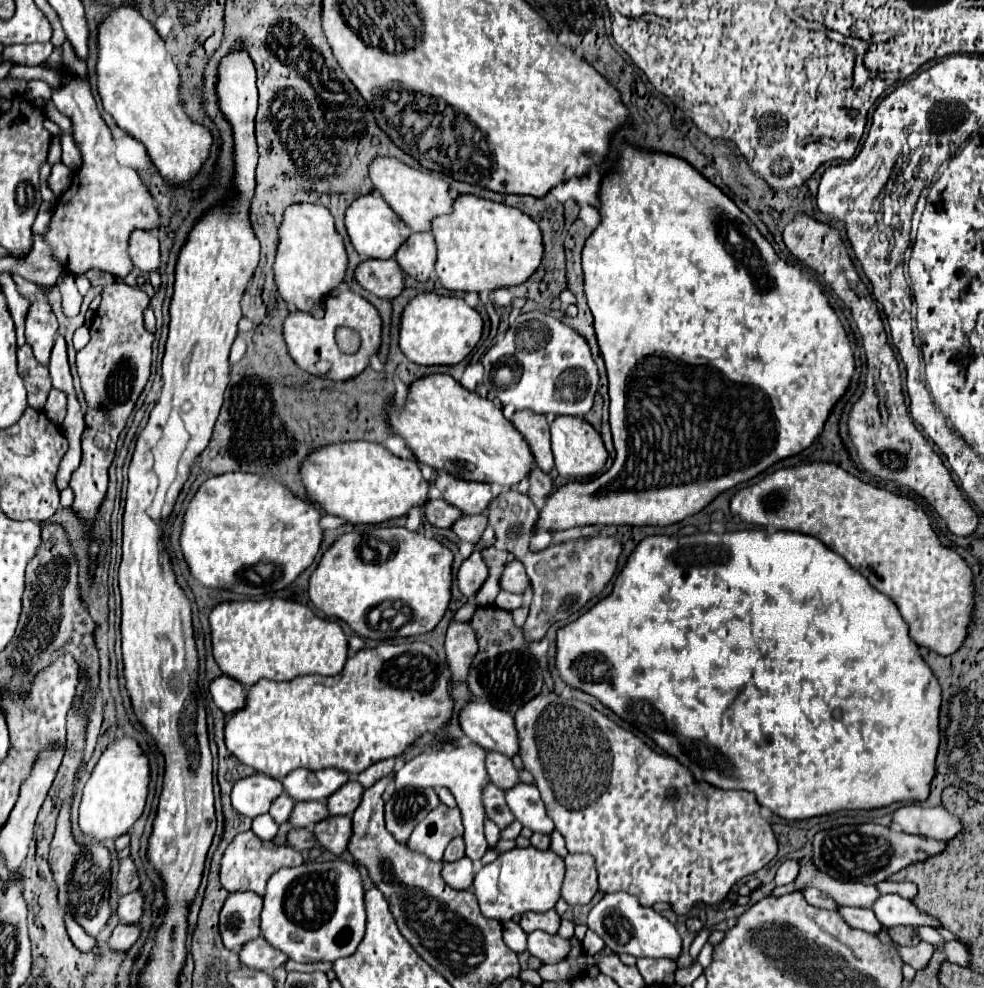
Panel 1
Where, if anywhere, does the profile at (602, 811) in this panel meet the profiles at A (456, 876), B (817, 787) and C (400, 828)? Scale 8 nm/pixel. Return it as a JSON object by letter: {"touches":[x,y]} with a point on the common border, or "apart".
{"A":"apart","B":{"touches":[715,785]},"C":"apart"}

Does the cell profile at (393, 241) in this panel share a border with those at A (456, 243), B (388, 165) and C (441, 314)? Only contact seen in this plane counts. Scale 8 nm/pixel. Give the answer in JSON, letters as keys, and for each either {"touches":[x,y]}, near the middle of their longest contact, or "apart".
{"A":"apart","B":{"touches":[398,215]},"C":"apart"}

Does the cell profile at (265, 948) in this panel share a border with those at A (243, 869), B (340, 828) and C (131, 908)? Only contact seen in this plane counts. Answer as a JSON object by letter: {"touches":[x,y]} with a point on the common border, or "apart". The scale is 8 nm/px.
{"A":"apart","B":"apart","C":"apart"}

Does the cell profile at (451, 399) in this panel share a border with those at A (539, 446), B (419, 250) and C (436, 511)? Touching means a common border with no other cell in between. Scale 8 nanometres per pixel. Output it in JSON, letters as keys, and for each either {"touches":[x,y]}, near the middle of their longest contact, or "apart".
{"A":{"touches":[525,440]},"B":"apart","C":"apart"}

